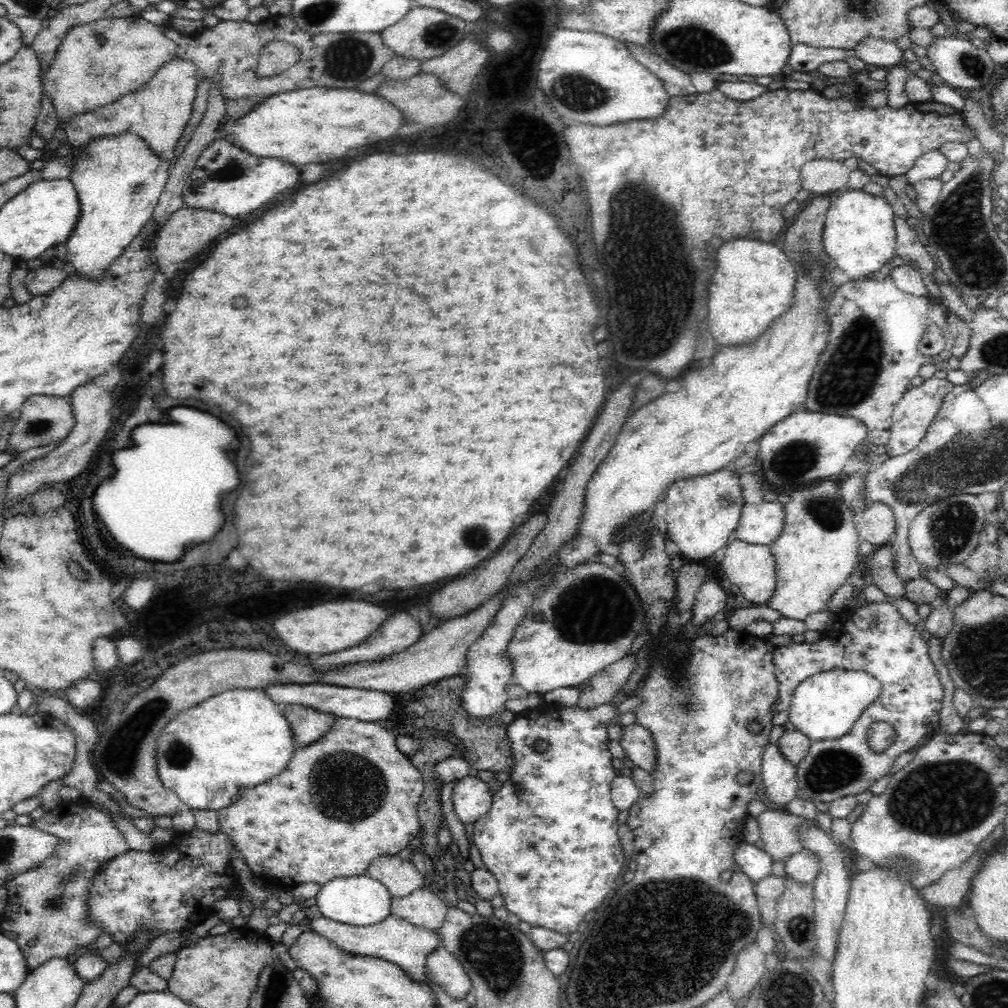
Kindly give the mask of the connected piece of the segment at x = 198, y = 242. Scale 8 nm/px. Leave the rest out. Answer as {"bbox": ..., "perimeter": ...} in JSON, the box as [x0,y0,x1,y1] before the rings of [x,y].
{"bbox":[154,208,234,280],"perimeter":[[[180,208],[170,216],[170,220],[162,226],[160,234],[156,240],[156,250],[154,250],[155,266],[158,274],[168,280],[174,280],[178,274],[180,262],[189,260],[202,252],[212,240],[222,236],[226,230],[234,226],[234,220],[229,216],[212,212],[211,210],[198,210],[197,208]]]}

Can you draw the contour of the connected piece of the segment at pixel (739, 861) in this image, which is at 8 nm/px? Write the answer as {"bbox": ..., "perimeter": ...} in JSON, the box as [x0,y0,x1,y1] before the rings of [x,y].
{"bbox":[733,841,773,882],"perimeter":[[[742,841],[733,852],[733,865],[752,882],[762,880],[771,873],[773,858],[753,844]]]}

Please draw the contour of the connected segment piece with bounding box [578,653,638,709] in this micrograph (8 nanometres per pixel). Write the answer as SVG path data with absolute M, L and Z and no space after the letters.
M628 653L622 660L594 674L582 688L578 705L584 709L611 703L630 681L638 664L638 654Z

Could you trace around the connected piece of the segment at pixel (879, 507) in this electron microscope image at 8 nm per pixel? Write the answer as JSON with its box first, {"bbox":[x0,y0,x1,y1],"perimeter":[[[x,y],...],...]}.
{"bbox":[856,504,896,546],"perimeter":[[[868,504],[857,520],[856,529],[862,541],[884,546],[896,532],[895,514],[887,504]]]}

